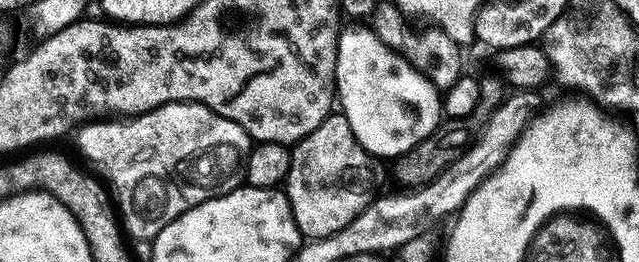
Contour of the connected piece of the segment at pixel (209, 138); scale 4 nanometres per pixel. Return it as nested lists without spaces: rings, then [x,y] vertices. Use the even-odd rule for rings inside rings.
[[[176,101],[128,119],[97,119],[82,124],[78,129],[81,130],[77,133],[77,145],[82,155],[107,182],[116,212],[125,220],[124,232],[130,238],[138,237],[138,242],[145,243],[157,237],[167,223],[191,207],[212,197],[227,195],[232,189],[242,188],[245,160],[249,158],[251,148],[249,133],[243,131],[239,123],[223,119],[223,115],[195,101]],[[137,209],[149,221],[133,221],[137,217]]]

